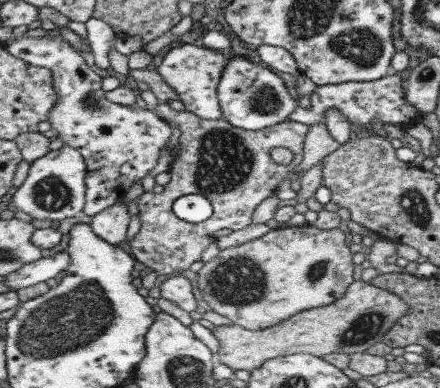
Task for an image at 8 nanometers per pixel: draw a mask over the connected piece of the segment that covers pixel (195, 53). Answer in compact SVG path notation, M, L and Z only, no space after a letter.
M176 44L158 57L155 70L180 95L180 100L186 110L206 120L219 120L223 119L223 115L216 89L229 60L215 51L208 51L208 48L203 48L203 46L199 48L195 44Z

